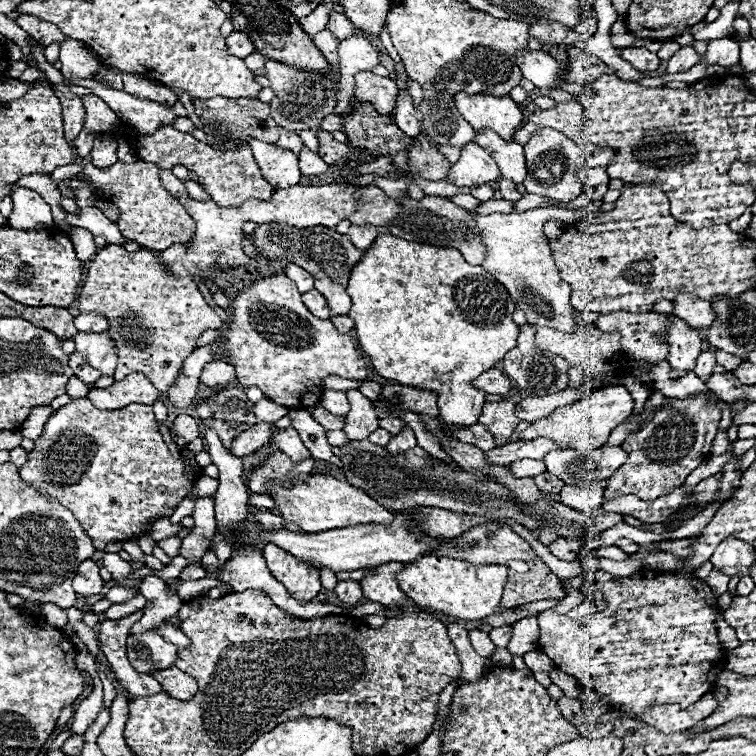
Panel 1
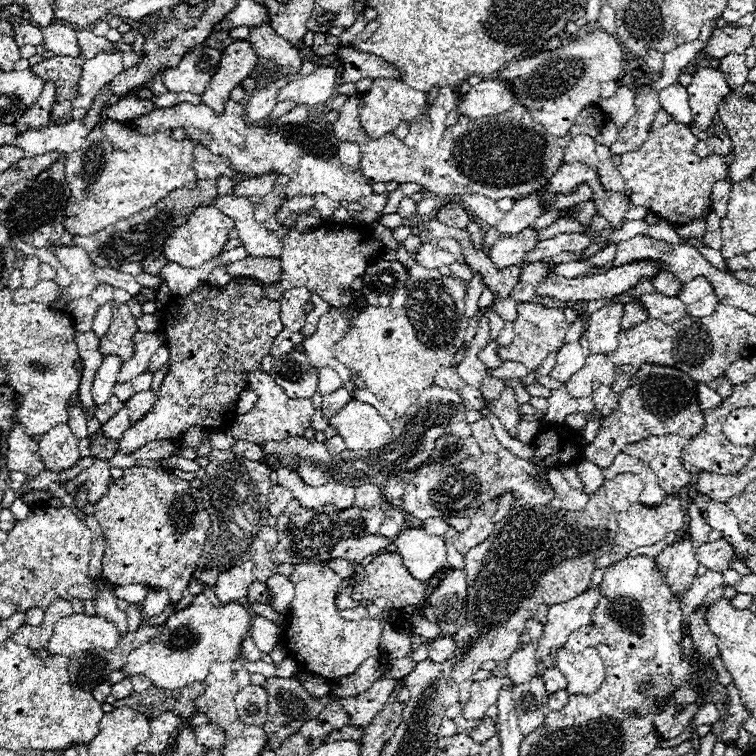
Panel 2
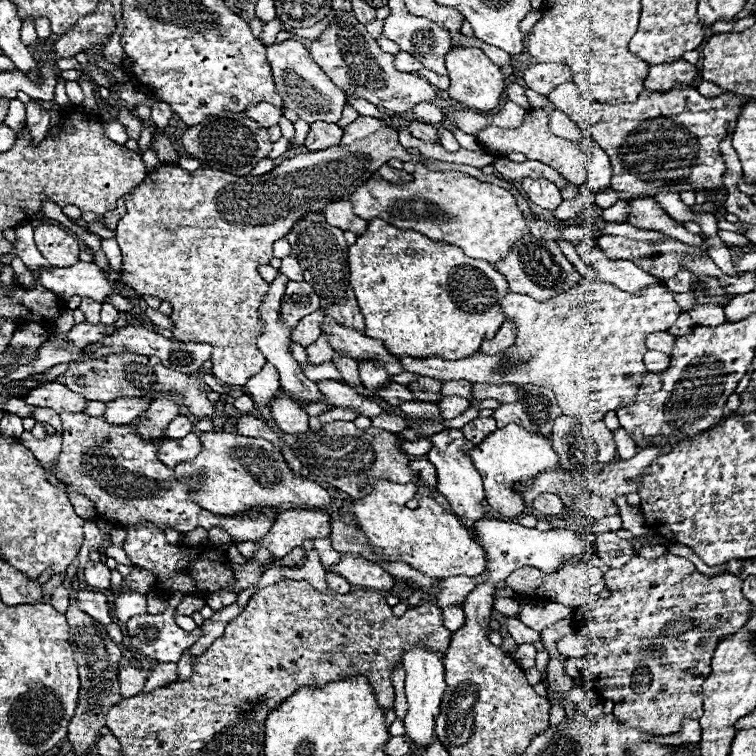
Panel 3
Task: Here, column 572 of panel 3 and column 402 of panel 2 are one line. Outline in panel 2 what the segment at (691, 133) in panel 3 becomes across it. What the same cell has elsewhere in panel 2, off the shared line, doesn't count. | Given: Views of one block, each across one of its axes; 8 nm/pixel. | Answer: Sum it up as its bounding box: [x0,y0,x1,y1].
[358,78,428,138]

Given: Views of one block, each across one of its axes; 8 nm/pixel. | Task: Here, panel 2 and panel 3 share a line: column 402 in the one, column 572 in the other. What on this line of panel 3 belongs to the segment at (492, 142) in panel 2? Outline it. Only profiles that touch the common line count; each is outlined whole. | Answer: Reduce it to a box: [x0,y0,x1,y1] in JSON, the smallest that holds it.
[476,110,591,186]

